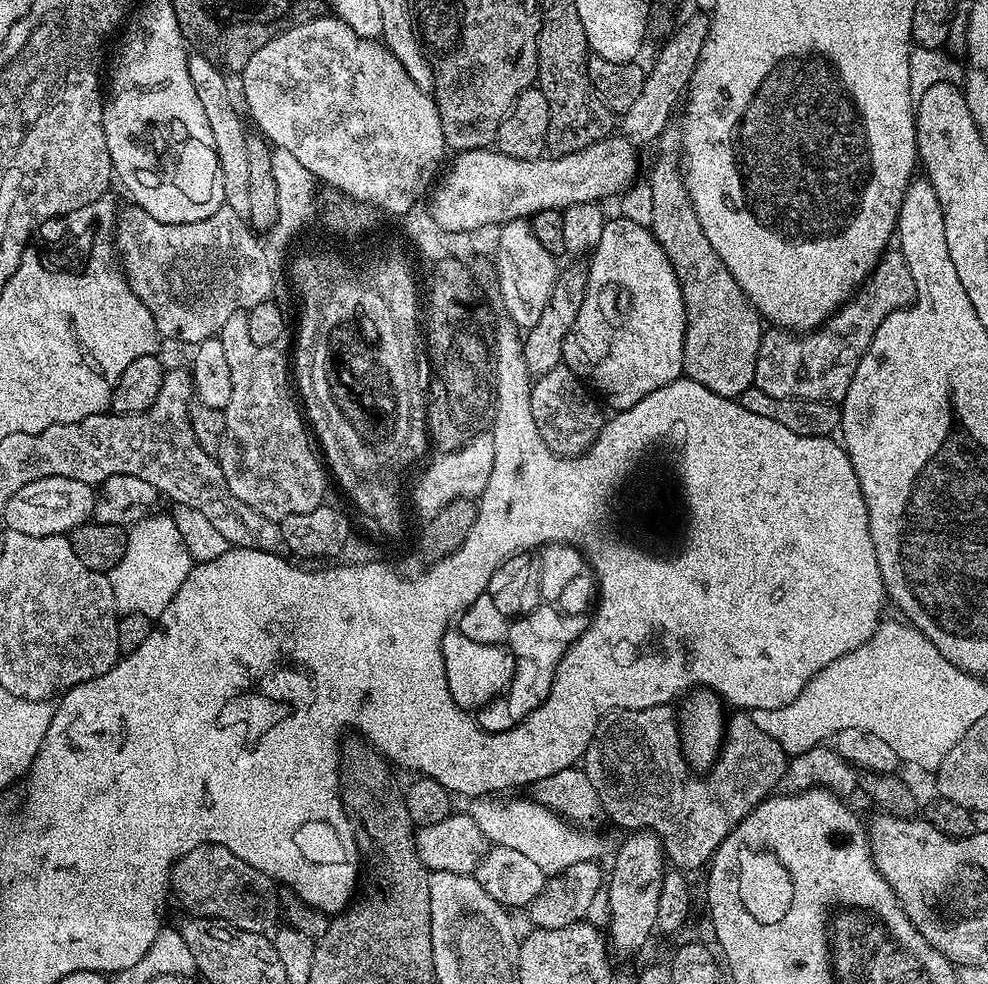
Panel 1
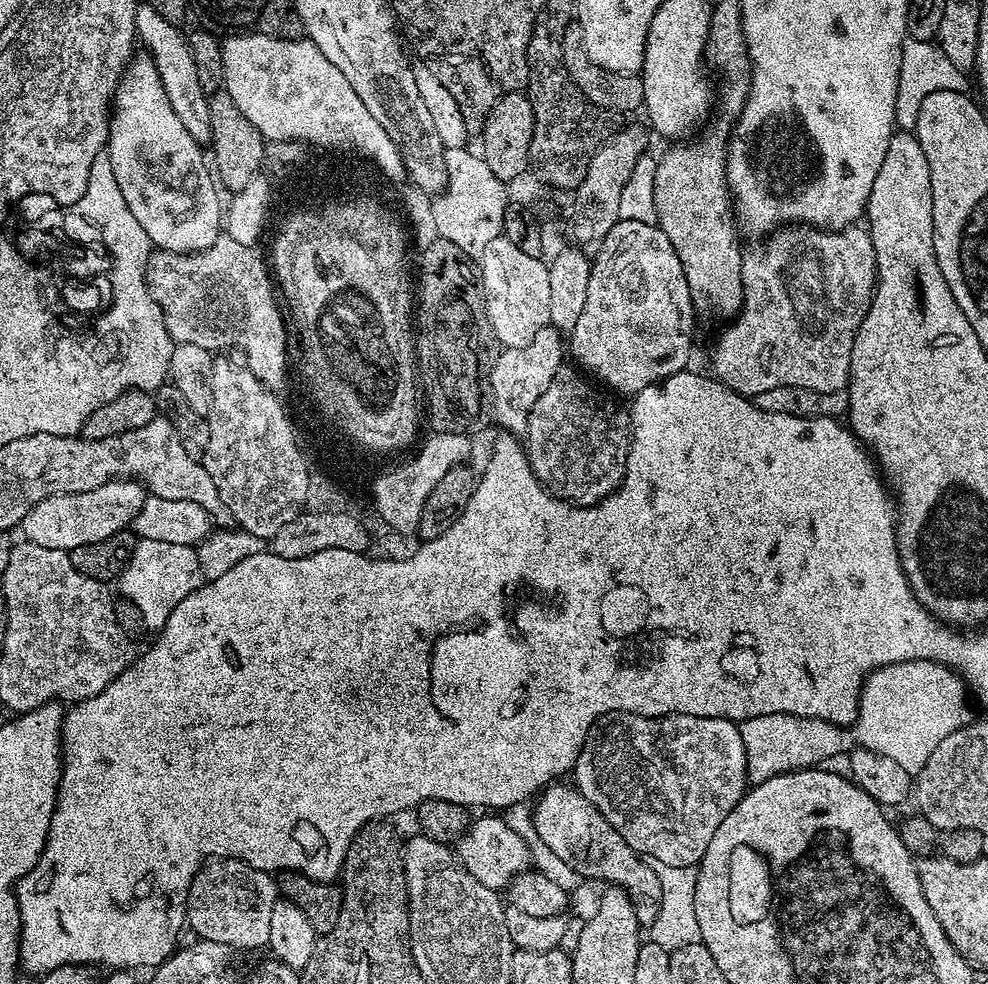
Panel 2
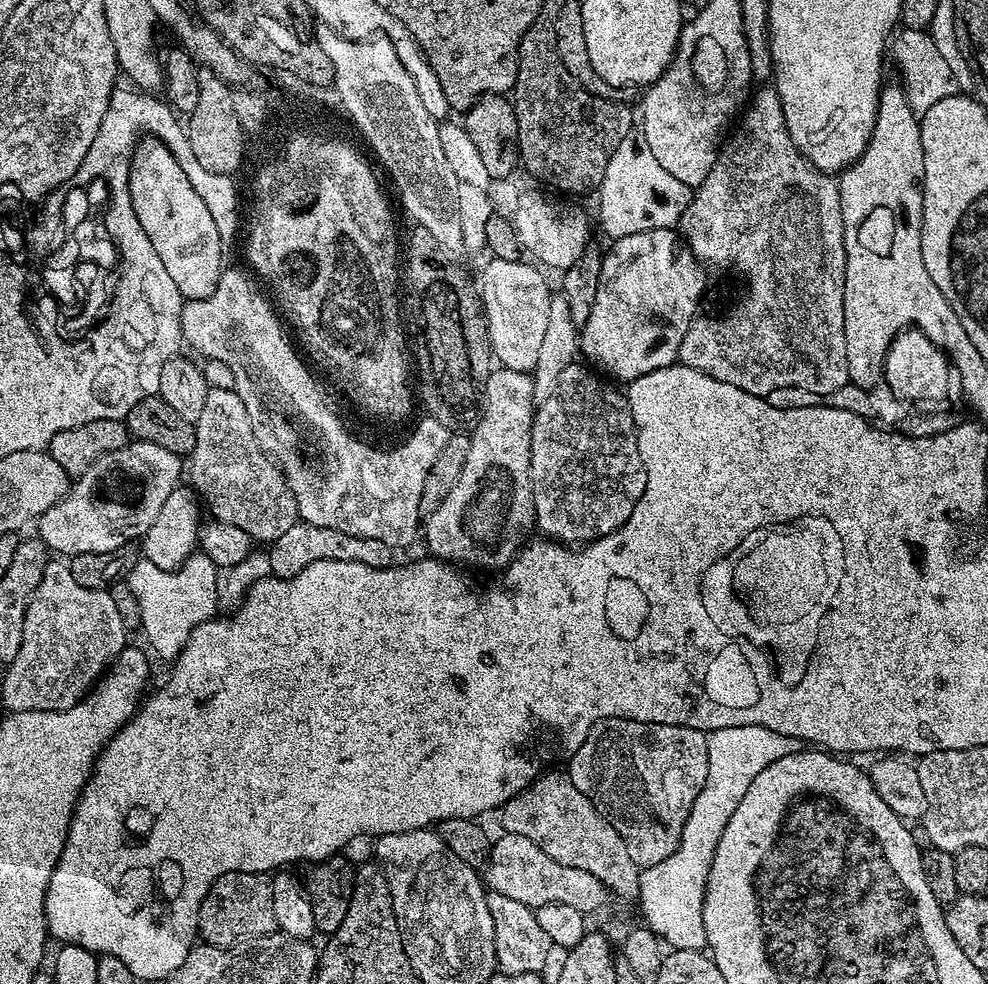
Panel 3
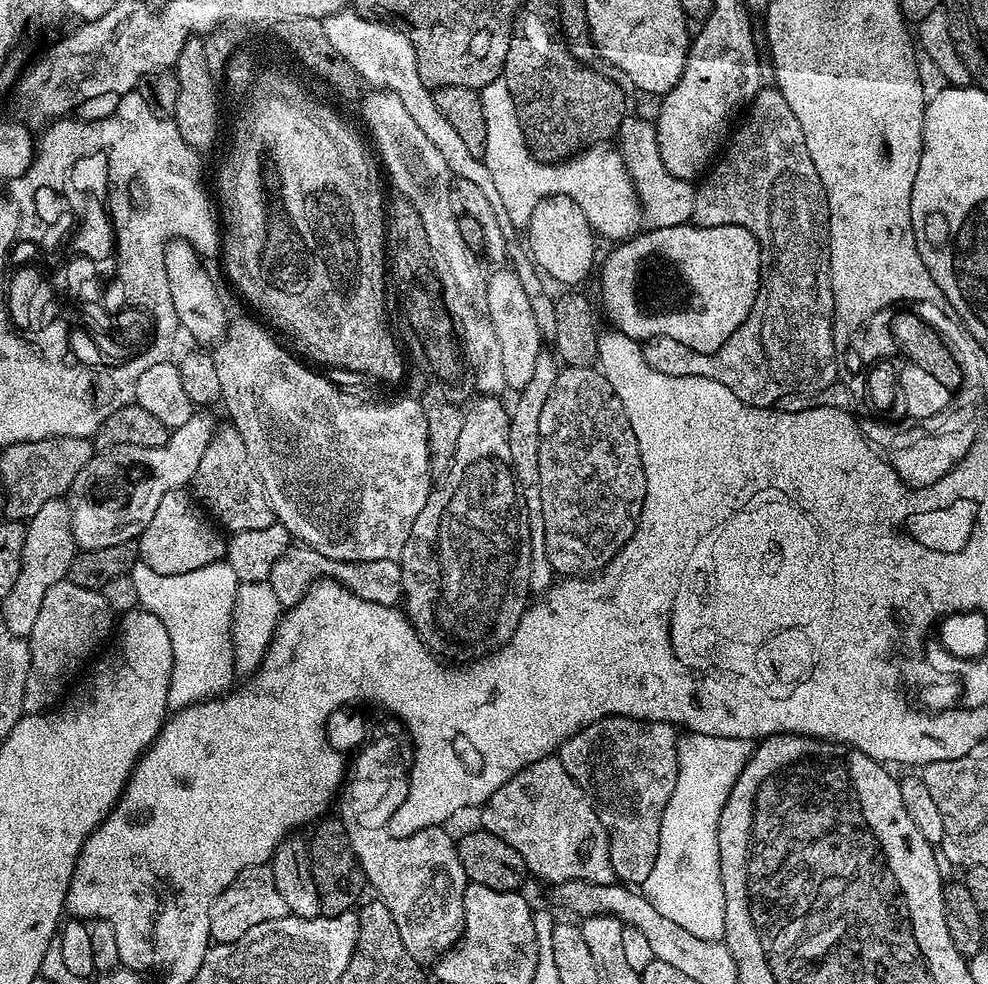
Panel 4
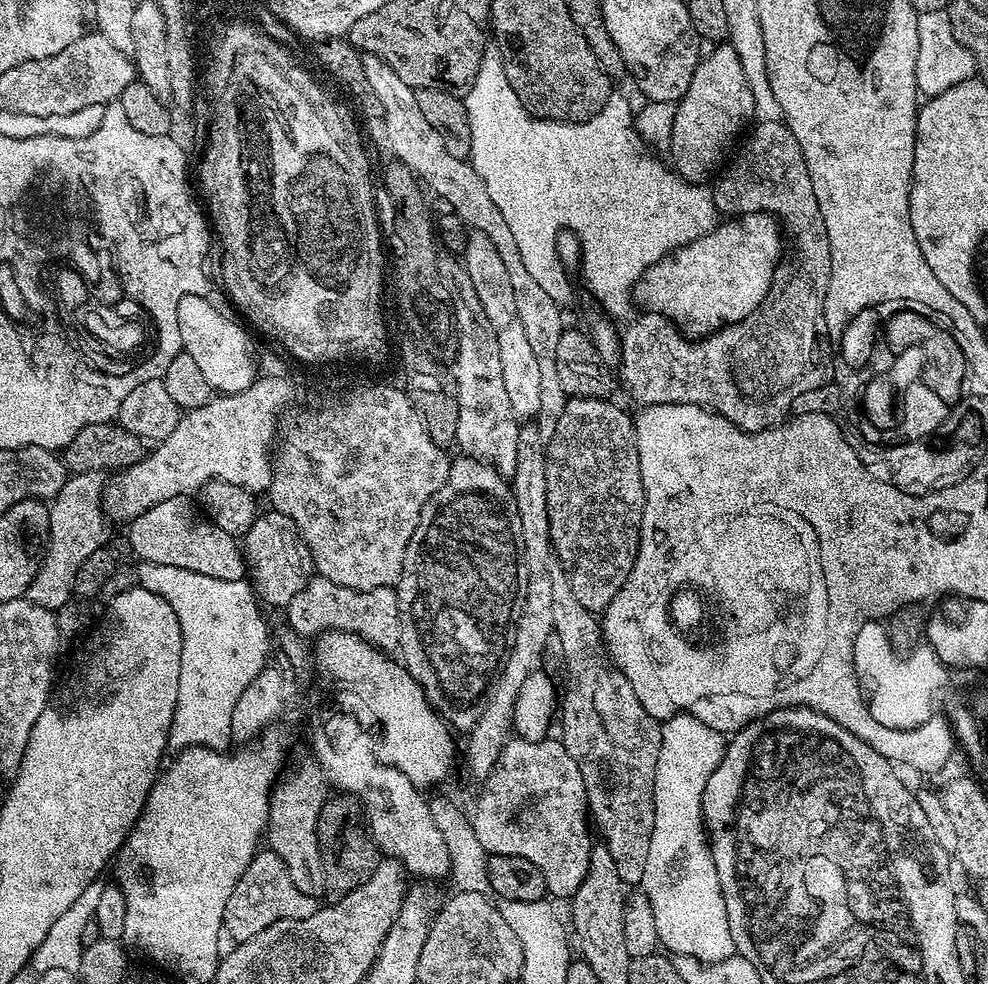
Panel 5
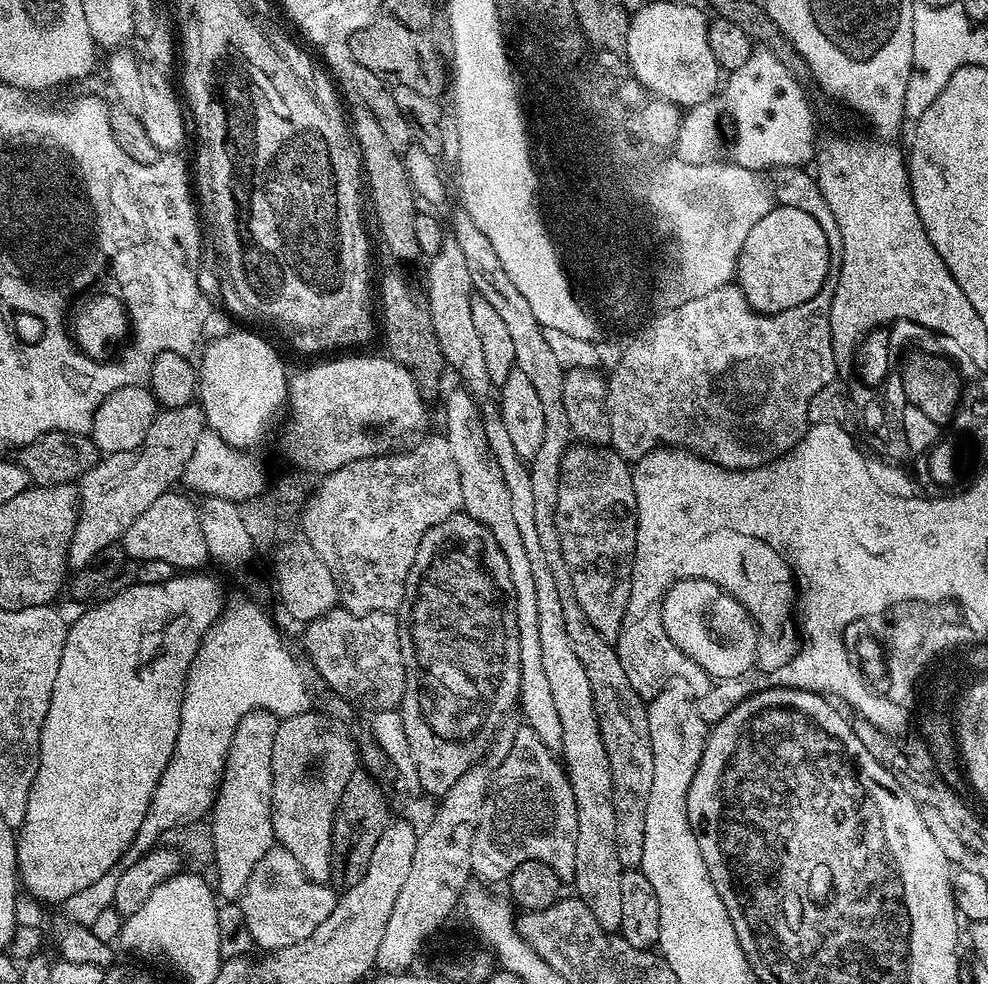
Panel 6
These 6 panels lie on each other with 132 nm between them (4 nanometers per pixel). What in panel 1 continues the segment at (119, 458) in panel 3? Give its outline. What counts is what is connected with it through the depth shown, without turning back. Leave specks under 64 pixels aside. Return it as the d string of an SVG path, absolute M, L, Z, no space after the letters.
M38 478L38 482L30 482L18 490L6 502L6 510L2 514L4 528L18 534L31 536L62 536L71 533L73 528L85 523L95 513L97 489L86 482L78 482L74 478Z

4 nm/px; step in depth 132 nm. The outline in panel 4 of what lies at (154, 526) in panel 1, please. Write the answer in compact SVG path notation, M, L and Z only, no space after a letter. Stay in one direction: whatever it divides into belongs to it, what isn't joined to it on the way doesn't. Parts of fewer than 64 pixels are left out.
M137 562L130 573L134 582L134 590L138 590L138 605L144 608L150 614L154 614L154 618L158 618L162 622L162 626L166 626L166 634L170 634L170 650L174 650L174 662L172 663L172 673L170 674L170 690L168 691L169 709L179 710L189 708L195 704L201 704L204 700L214 700L218 696L225 695L233 687L234 684L234 654L232 653L232 611L234 610L234 602L236 601L236 589L238 581L234 570L230 570L227 562L217 562L202 566L201 569L192 570L184 574L158 574L148 567L148 565Z

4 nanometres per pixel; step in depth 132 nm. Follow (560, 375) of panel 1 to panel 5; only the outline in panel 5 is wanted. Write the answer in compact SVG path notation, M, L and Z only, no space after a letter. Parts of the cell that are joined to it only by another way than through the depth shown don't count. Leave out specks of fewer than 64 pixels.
M573 396L565 399L562 418L545 451L546 506L549 512L551 551L559 567L568 573L574 598L593 614L603 613L626 582L640 545L640 523L644 513L644 487L640 455L636 445L636 425L611 399Z

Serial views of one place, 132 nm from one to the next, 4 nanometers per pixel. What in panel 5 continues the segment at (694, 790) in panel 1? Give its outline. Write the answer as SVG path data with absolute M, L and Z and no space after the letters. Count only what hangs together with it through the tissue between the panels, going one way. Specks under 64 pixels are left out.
M556 566L552 570L552 578L554 640L560 643L565 662L576 668L568 689L562 692L562 703L558 708L558 736L570 758L578 762L578 770L586 786L588 811L595 827L597 824L604 835L603 847L608 849L610 858L614 858L614 866L618 866L618 878L622 878L626 886L639 885L644 878L646 857L650 855L650 838L654 834L654 766L658 766L658 750L662 746L661 721L646 714L623 671L615 667L604 668L603 662L596 657L603 657L606 652L602 643L602 624L590 610L586 610L586 606L582 606L582 602L578 602L578 598L574 598L568 573Z

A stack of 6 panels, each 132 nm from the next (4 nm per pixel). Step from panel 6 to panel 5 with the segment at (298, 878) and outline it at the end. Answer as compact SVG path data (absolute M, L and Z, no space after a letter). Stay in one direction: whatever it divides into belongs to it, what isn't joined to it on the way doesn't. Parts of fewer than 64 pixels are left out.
M271 850L257 851L256 856L246 866L242 878L238 878L238 886L234 886L234 894L226 898L226 910L224 911L223 931L232 939L232 942L249 940L254 938L266 926L274 926L279 920L301 920L310 918L318 907L317 897L310 894L302 894L298 886L290 879L290 870L278 854Z

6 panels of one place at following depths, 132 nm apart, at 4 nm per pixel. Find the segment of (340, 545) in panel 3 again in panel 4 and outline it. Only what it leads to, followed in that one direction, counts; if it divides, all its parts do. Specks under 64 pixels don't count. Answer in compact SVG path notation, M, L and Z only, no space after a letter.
M289 546L282 554L282 558L274 562L274 570L270 570L267 582L278 597L281 609L287 610L294 607L307 594L310 585L325 578L343 584L345 588L358 594L358 598L366 598L370 602L379 604L399 605L404 595L402 570L395 560L342 562L334 558L326 558L326 554L318 554L318 550L303 546Z

